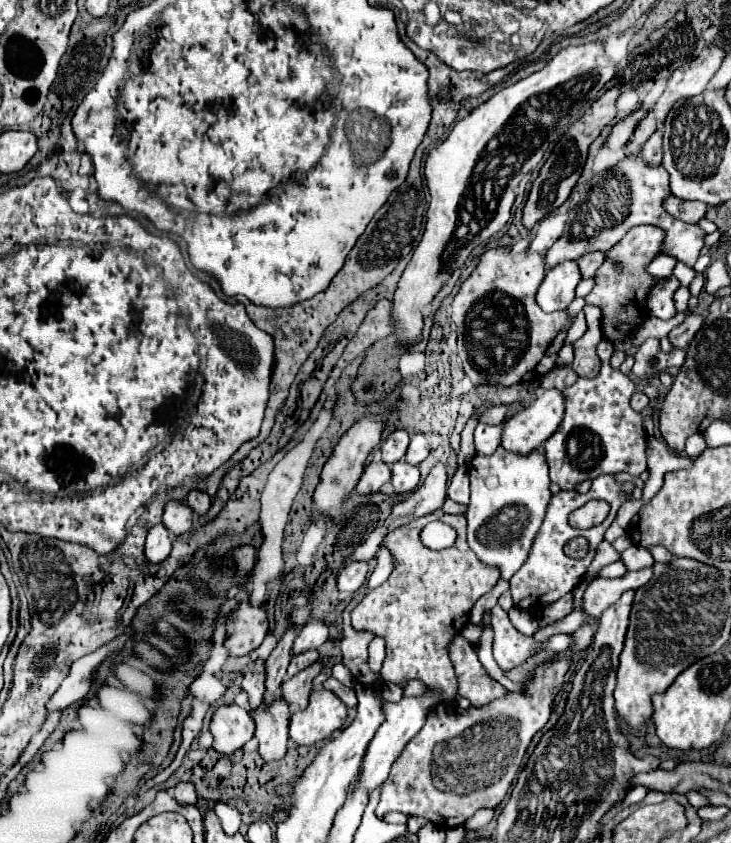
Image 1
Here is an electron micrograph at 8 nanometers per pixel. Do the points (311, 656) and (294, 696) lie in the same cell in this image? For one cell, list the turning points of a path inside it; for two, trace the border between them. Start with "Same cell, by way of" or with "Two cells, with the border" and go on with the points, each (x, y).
Two cells, with the border (284, 680), (291, 679), (291, 677), (297, 675), (299, 671), (304, 671), (307, 667), (312, 666), (313, 663), (316, 663), (318, 660), (321, 659)

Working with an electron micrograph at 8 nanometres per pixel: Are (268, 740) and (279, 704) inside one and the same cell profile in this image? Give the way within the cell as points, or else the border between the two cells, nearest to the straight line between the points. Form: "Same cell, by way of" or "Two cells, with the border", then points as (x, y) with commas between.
Same cell, by way of (279, 738)

